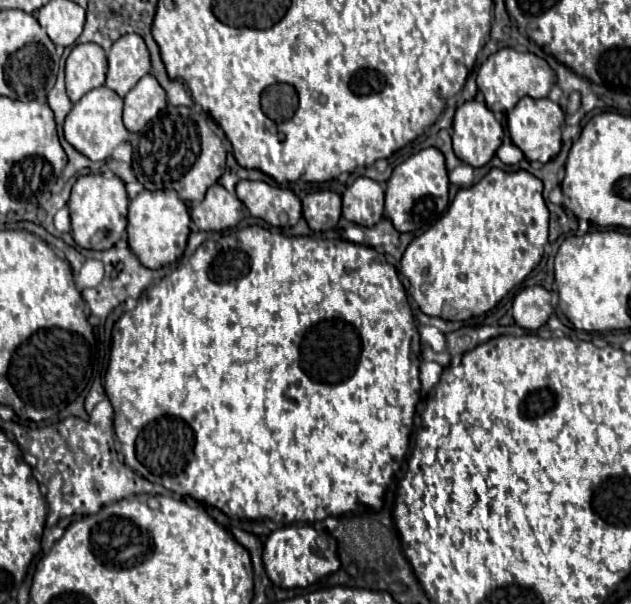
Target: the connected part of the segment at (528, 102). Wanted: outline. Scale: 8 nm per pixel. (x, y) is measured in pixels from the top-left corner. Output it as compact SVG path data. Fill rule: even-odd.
M521 97L521 101L515 105L515 109L507 117L507 129L509 129L511 141L525 153L527 159L541 161L541 163L551 161L559 153L561 127L563 127L563 109L547 97L543 99Z

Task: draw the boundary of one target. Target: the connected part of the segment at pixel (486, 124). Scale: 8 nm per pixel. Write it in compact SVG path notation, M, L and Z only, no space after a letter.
M467 101L455 111L453 119L453 151L473 165L483 167L491 161L503 141L503 127L483 101Z

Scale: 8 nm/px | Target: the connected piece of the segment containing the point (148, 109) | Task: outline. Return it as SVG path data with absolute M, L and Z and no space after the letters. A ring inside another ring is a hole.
M145 75L139 83L125 95L123 107L123 123L131 133L143 129L163 107L167 105L167 97L163 87L153 75Z

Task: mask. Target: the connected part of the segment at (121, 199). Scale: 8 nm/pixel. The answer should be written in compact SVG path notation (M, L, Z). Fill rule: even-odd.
M83 175L75 181L71 189L71 199L67 203L71 211L71 235L79 247L85 249L111 249L123 235L127 227L127 205L129 197L125 191L125 183L119 177L103 177L103 175Z

